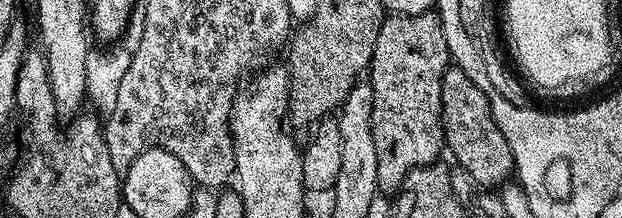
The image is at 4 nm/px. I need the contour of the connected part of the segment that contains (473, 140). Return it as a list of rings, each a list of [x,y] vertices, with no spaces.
[[[453,64],[446,67],[444,80],[440,84],[440,100],[442,101],[442,133],[444,146],[459,162],[457,164],[470,177],[471,183],[482,186],[501,187],[506,177],[514,174],[514,157],[512,148],[508,148],[508,140],[504,140],[504,132],[494,119],[490,107],[490,98],[472,80],[468,80],[465,72]]]

